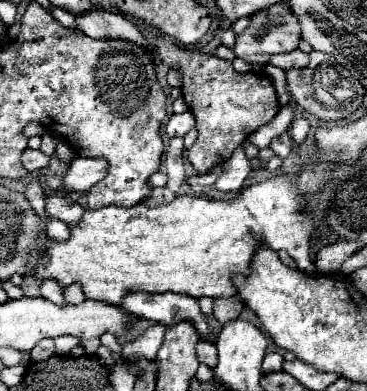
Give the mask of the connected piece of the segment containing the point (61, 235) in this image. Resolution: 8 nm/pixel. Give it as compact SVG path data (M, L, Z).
M48 219L48 227L46 227L46 235L50 239L56 239L56 241L68 241L70 239L70 233L68 233L68 225L58 221L58 219Z

